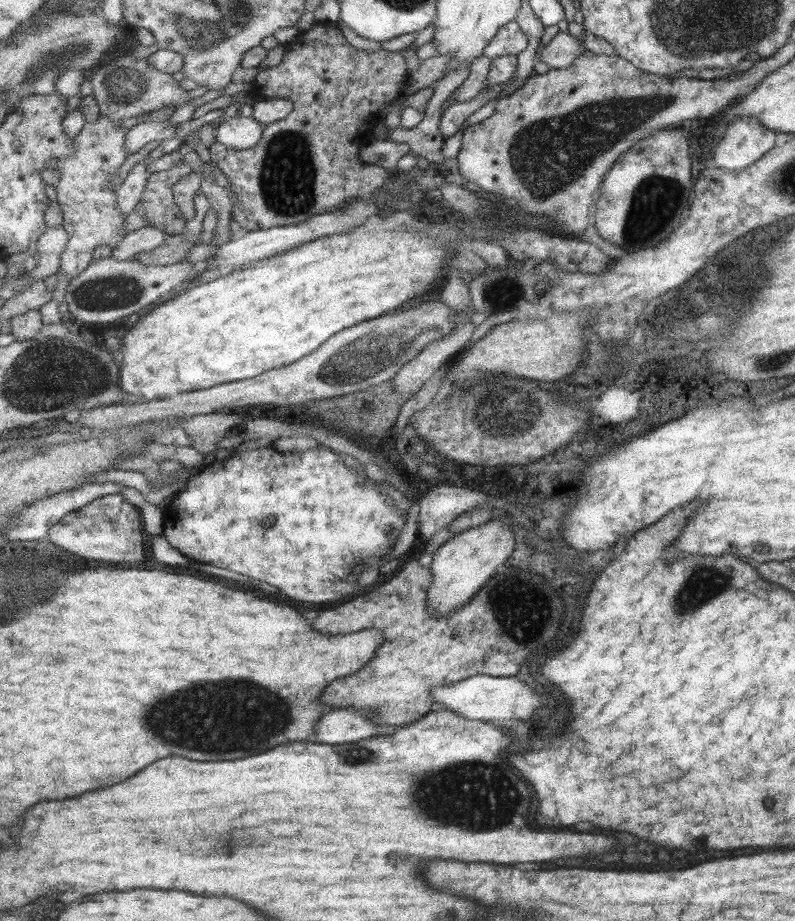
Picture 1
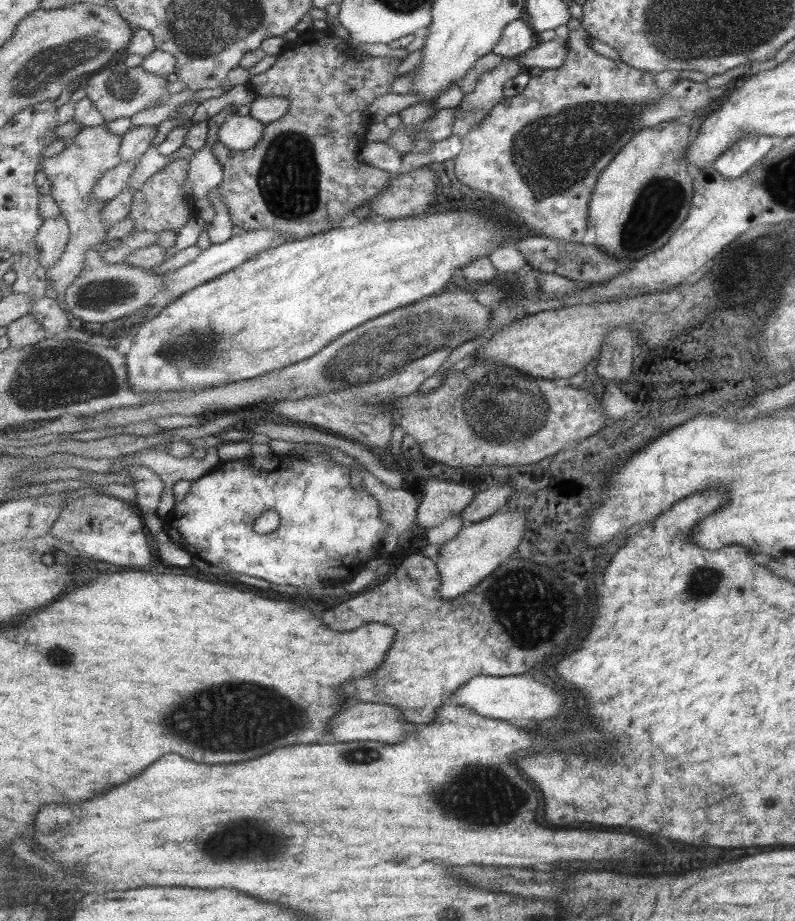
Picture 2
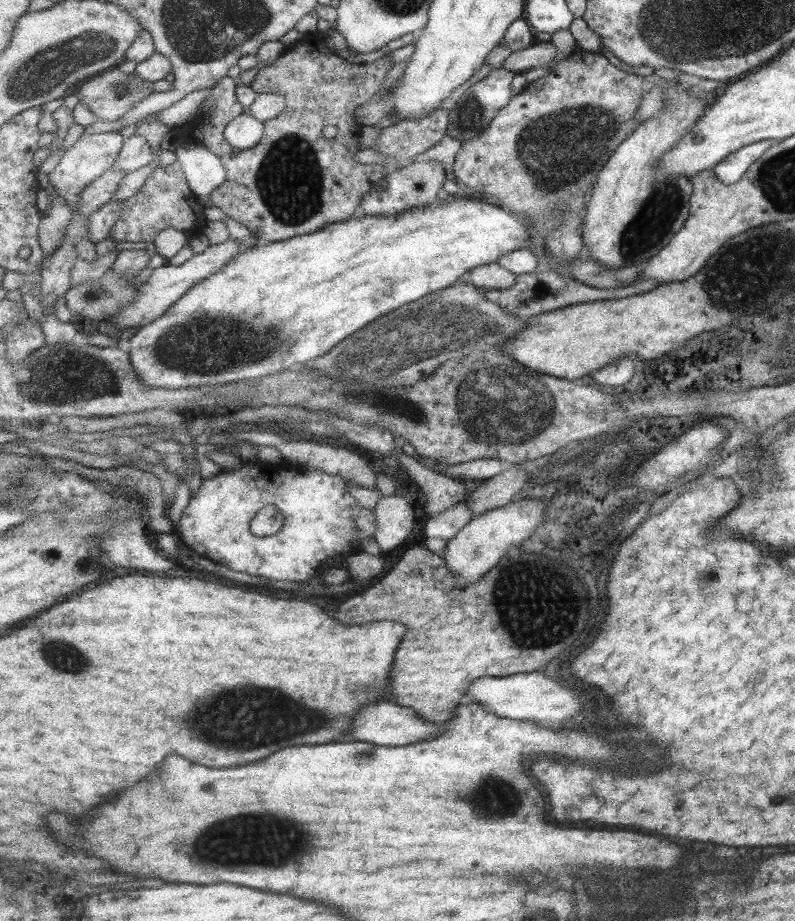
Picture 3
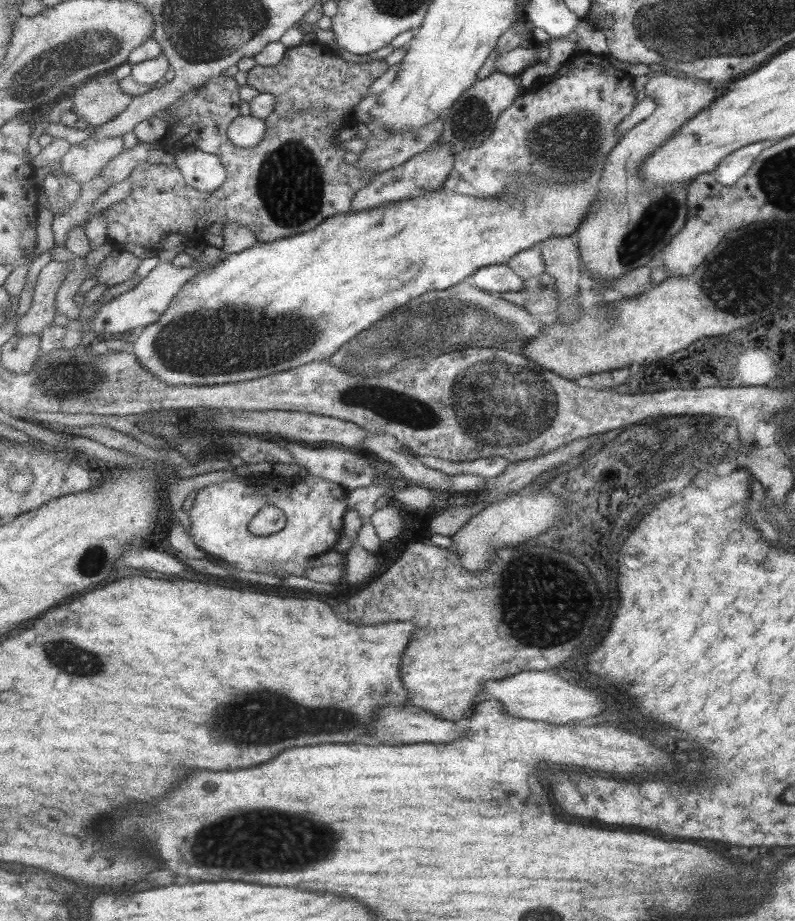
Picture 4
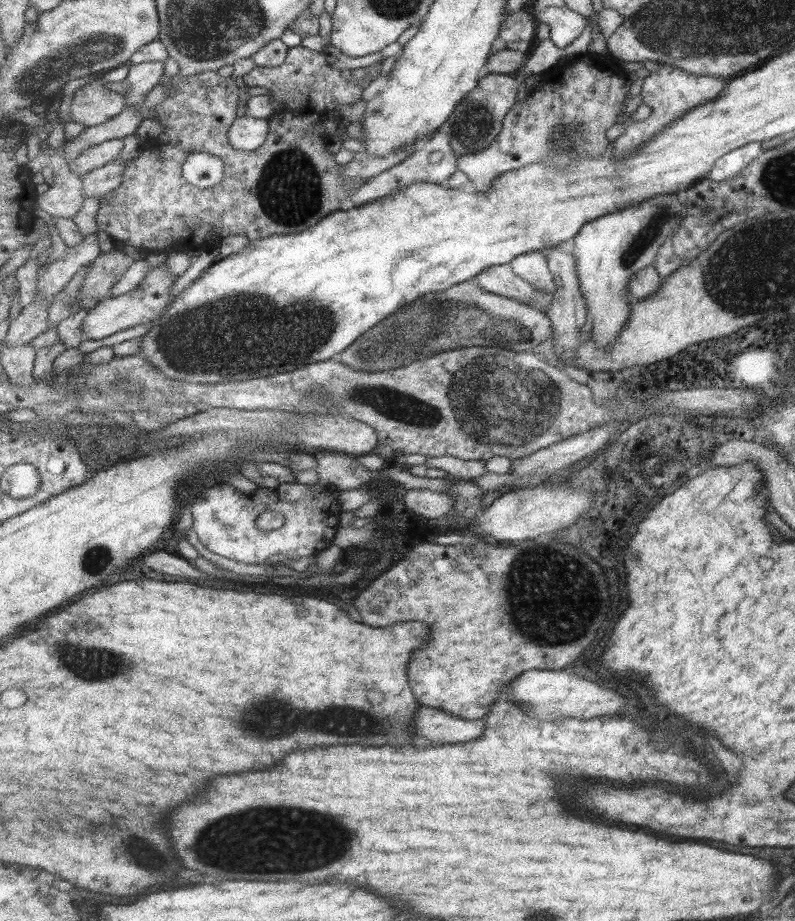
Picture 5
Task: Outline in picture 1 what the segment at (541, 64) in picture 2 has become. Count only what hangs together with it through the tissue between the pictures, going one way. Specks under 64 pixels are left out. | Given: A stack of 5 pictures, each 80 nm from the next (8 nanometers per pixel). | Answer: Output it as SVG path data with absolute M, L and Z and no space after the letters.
M559 31L546 46L543 46L537 61L543 61L550 69L567 68L583 53L583 48L575 37Z

